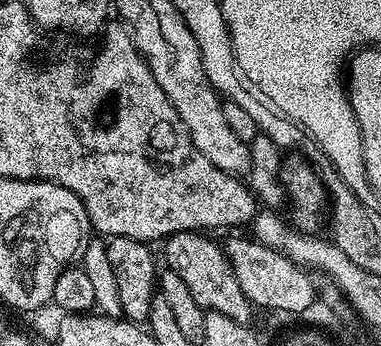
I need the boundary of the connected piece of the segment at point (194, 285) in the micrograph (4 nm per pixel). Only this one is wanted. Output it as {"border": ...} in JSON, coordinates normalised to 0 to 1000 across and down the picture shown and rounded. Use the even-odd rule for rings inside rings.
{"border":[[[478,668],[475,673],[454,673],[438,682],[425,705],[428,737],[423,725],[423,749],[433,763],[436,780],[465,789],[465,801],[475,801],[475,812],[486,812],[486,827],[496,832],[496,847],[507,858],[507,870],[517,870],[517,882],[528,882],[535,899],[567,899],[570,905],[591,905],[591,916],[612,916],[612,928],[625,934],[656,936],[664,890],[654,858],[643,858],[643,847],[633,847],[633,821],[622,812],[622,789],[612,789],[612,766],[601,754],[593,723],[583,711],[575,714],[551,691],[551,676],[525,673],[517,668]]]}

